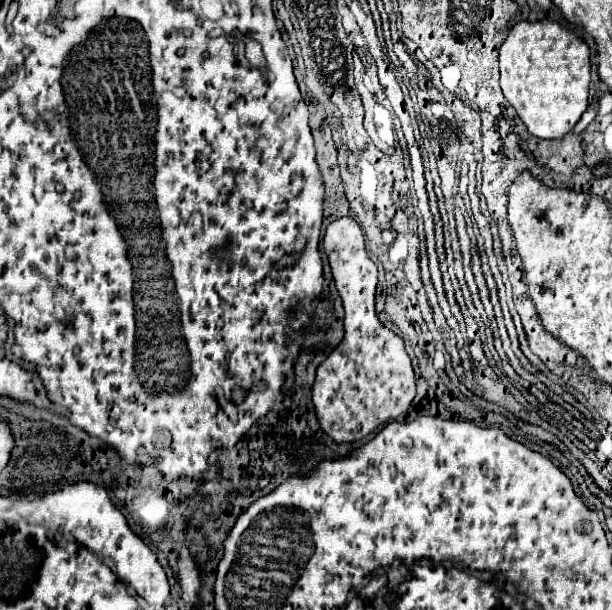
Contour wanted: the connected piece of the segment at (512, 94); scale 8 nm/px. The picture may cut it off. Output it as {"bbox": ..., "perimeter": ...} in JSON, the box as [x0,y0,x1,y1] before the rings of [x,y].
{"bbox":[499,21,589,139],"perimeter":[[[519,21],[499,49],[501,89],[531,135],[561,139],[589,105],[589,47],[557,21]]]}

